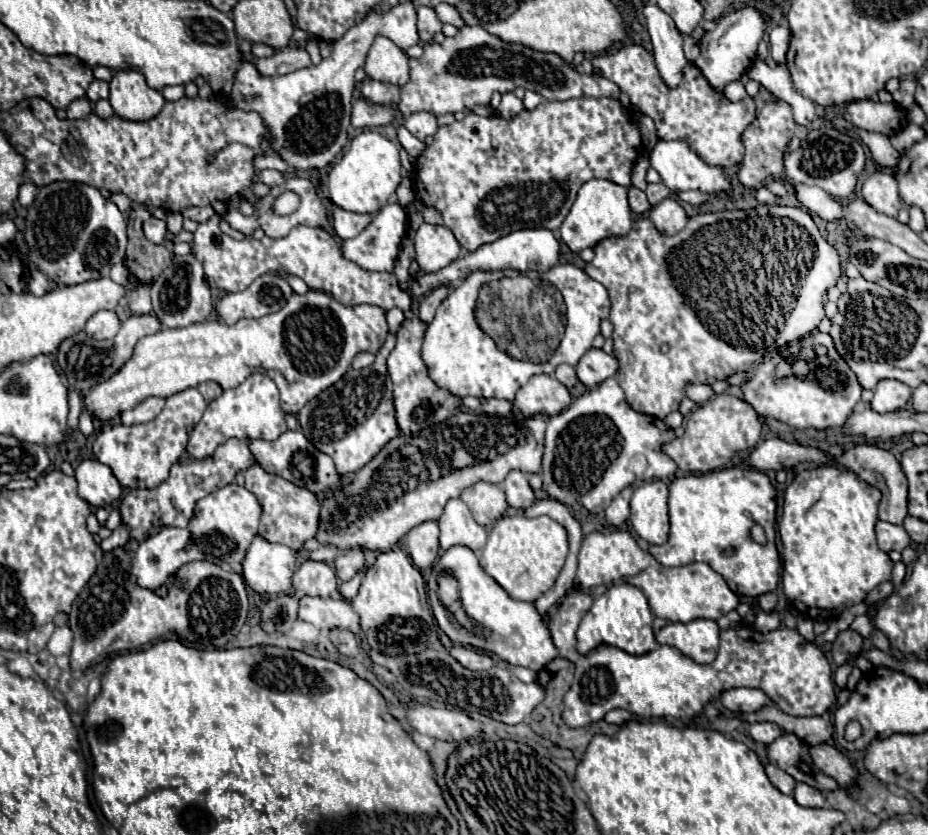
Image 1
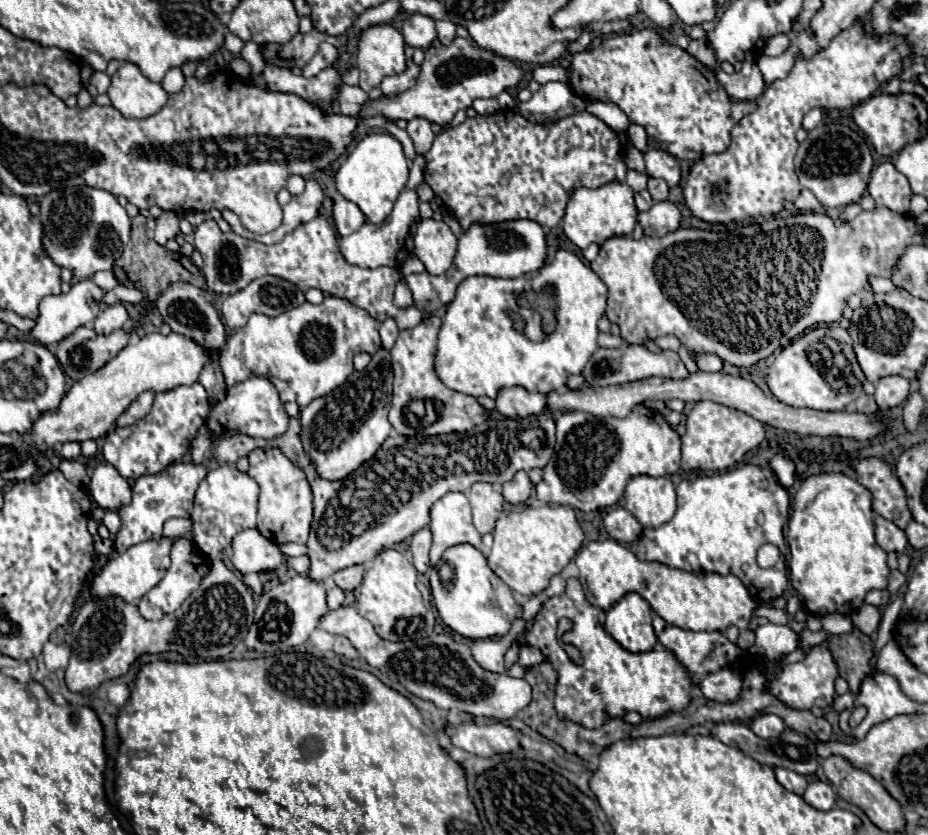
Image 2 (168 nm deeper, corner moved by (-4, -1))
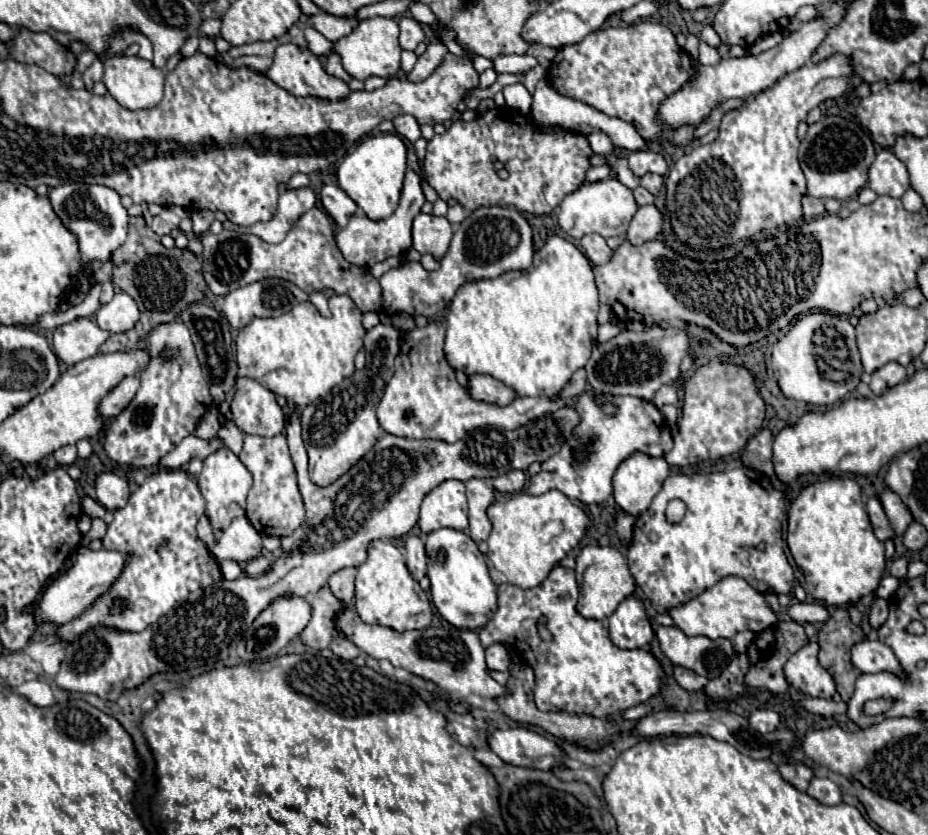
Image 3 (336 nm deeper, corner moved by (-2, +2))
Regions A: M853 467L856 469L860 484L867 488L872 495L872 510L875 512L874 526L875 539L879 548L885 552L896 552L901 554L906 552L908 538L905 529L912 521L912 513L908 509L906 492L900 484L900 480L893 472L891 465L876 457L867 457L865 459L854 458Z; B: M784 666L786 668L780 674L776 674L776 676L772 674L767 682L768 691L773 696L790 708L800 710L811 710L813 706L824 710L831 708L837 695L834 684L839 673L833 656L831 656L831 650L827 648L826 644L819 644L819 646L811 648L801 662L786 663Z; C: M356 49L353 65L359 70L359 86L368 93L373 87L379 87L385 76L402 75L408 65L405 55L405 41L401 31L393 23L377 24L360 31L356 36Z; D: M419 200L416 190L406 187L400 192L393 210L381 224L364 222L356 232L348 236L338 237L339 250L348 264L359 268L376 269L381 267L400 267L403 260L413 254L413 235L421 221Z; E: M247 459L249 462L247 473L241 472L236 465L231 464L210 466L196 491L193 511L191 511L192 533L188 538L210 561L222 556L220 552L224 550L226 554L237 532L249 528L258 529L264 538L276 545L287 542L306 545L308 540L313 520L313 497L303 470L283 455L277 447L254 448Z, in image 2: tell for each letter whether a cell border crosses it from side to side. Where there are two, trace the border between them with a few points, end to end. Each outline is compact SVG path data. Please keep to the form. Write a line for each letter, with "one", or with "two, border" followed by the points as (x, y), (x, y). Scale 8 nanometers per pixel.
A: two, border (875, 515), (878, 514), (893, 521), (904, 530)
B: one
C: one
D: one
E: two, border (247, 472), (259, 488), (256, 502), (256, 527)

